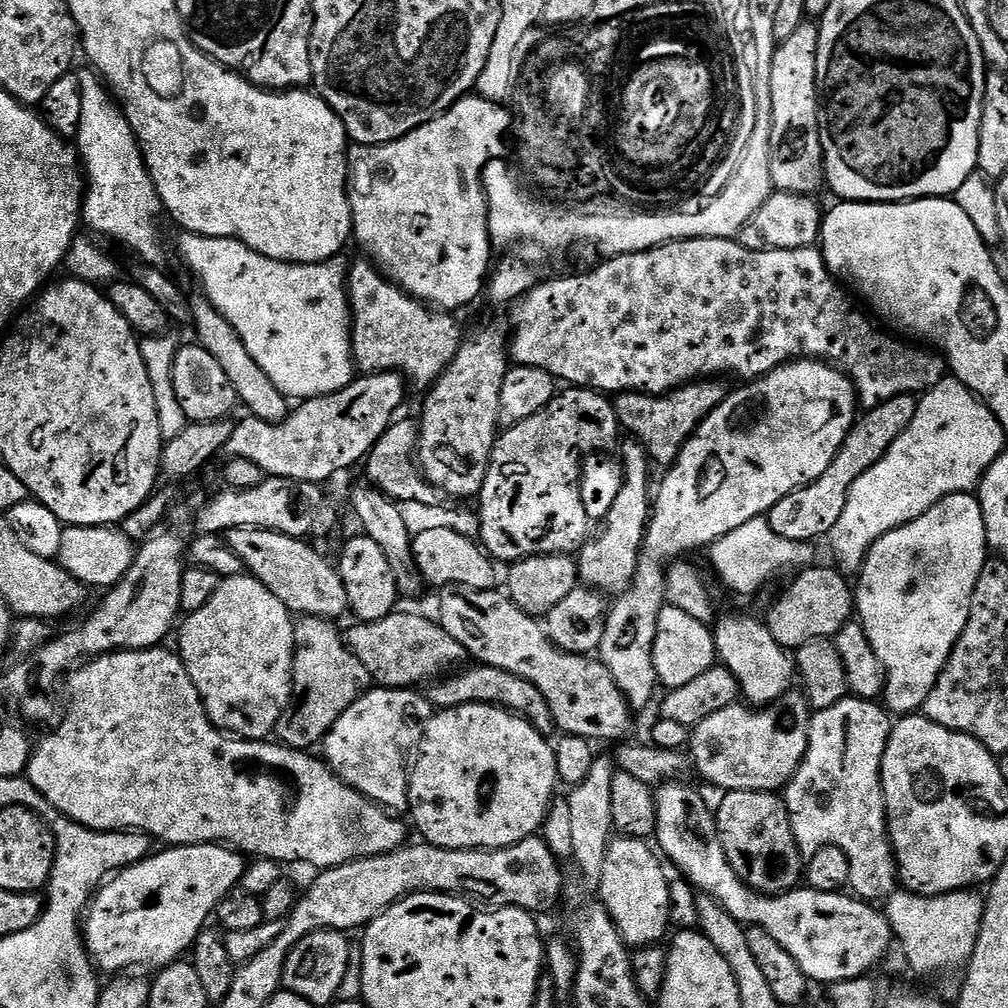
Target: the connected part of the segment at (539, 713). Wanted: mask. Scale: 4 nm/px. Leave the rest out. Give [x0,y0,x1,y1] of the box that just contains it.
[426,662,554,737]

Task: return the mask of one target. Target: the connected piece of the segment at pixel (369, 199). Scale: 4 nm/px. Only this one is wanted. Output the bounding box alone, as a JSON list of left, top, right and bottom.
[348,94,514,310]

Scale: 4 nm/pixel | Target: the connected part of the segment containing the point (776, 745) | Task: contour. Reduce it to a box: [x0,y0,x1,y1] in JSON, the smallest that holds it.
[690,690,810,792]

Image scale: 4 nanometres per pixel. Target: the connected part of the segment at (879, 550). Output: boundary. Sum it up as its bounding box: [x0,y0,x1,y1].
[854,492,989,714]

